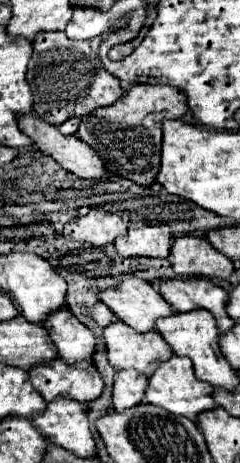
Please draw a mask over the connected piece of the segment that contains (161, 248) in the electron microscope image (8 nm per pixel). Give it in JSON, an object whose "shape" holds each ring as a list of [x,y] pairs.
{"shape":[[[151,226],[129,228],[129,234],[115,240],[115,248],[121,256],[149,256],[167,258],[173,238],[169,234],[155,232]]]}

